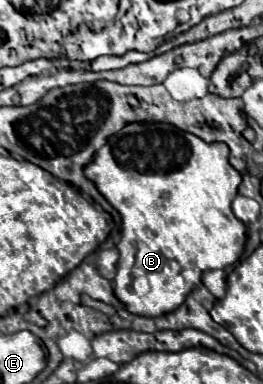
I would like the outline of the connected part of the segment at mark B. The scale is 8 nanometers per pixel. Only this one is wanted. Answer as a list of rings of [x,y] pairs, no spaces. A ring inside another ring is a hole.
[[[128,123],[124,125],[118,133],[110,135],[106,145],[100,147],[96,153],[94,153],[94,159],[84,165],[84,175],[96,185],[96,189],[108,199],[108,203],[120,213],[122,217],[122,239],[120,243],[116,245],[118,249],[118,265],[116,265],[116,277],[114,277],[114,295],[116,299],[126,307],[126,311],[134,313],[134,315],[142,315],[142,317],[160,317],[160,315],[166,315],[174,309],[178,309],[186,295],[194,289],[194,285],[200,283],[200,277],[204,271],[210,271],[210,269],[224,269],[228,265],[234,265],[240,255],[242,255],[242,249],[244,249],[244,241],[246,241],[246,225],[234,217],[232,213],[232,199],[236,197],[238,193],[238,185],[242,181],[240,173],[228,163],[228,145],[224,143],[206,143],[202,141],[200,137],[192,135],[192,133],[186,133],[186,131],[180,131],[172,125],[160,125],[160,123]]]

